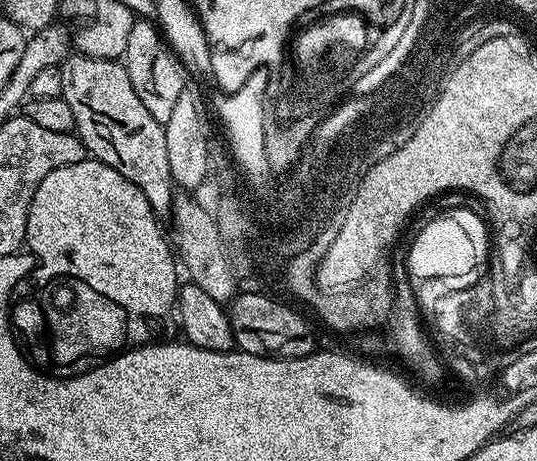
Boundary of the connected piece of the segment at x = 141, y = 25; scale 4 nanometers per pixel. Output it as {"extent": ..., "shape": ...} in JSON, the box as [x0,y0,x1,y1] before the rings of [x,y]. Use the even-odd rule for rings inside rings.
{"extent":[122,21,186,124],"shape":[[[138,21],[132,26],[122,62],[130,73],[130,85],[134,85],[134,93],[138,93],[150,117],[162,124],[170,121],[170,112],[174,110],[174,104],[186,86],[186,72],[155,22]]]}

